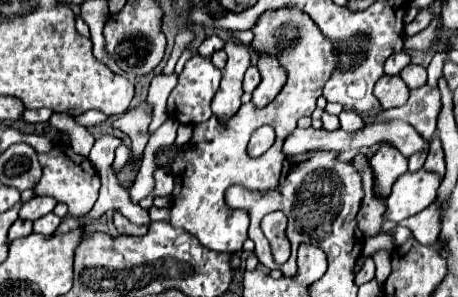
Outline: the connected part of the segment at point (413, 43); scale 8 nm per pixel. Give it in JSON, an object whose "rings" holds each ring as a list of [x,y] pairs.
{"rings":[[[438,18],[422,32],[404,38],[404,48],[418,48],[418,50],[428,50],[434,44],[434,24],[438,24]]]}

